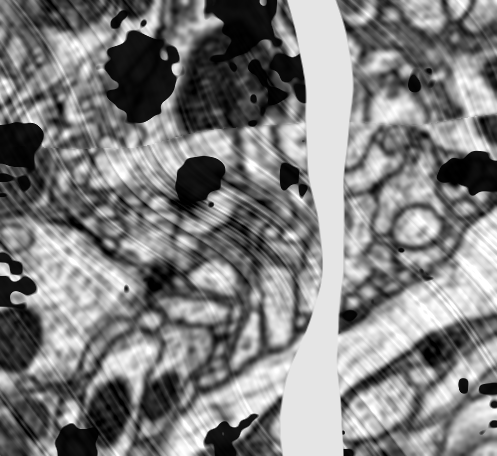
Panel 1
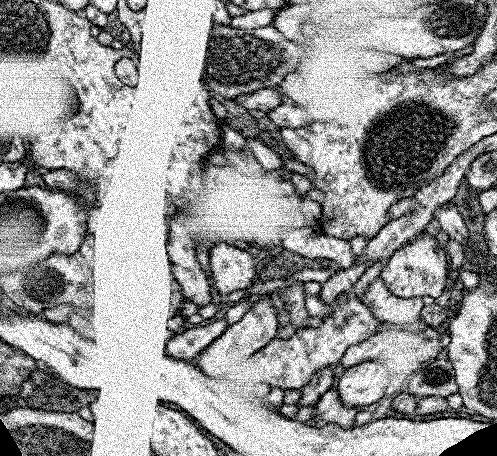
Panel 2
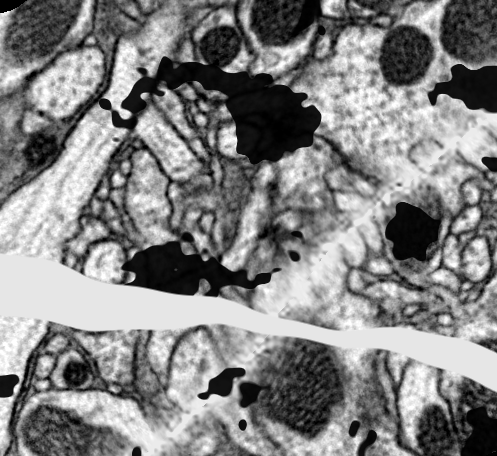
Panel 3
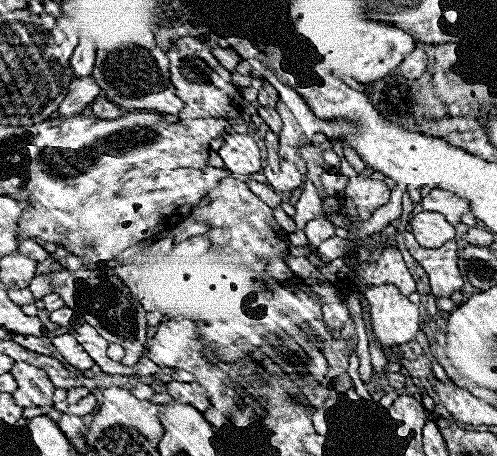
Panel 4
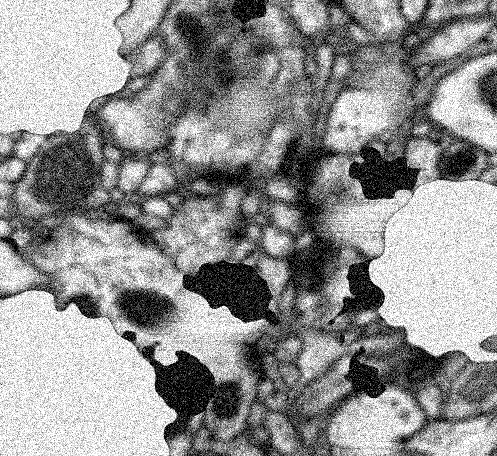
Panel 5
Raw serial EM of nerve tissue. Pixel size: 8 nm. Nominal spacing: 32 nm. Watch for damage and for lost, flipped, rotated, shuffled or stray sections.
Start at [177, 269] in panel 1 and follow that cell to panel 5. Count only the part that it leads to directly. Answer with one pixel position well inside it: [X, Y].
[201, 232]

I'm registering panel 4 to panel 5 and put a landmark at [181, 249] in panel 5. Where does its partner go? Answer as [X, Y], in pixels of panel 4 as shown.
[224, 201]

